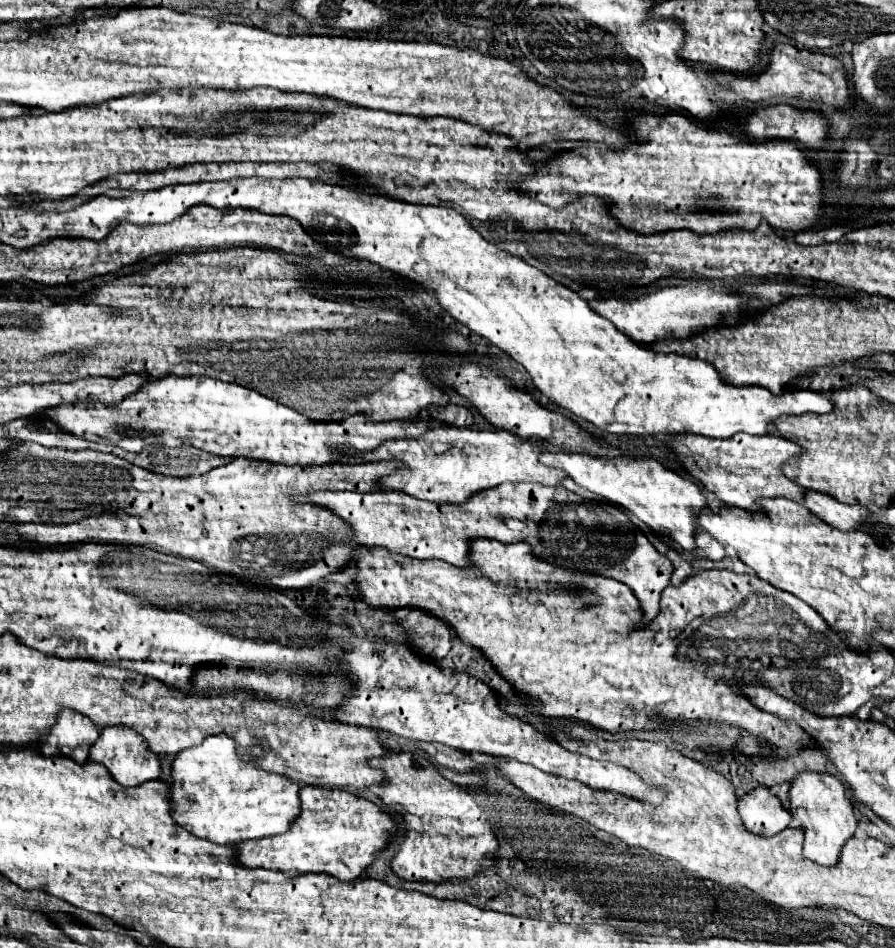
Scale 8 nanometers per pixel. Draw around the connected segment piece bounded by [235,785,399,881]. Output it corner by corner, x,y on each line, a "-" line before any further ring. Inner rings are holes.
301,785
299,797
301,797
301,815
297,817
297,821
291,825
291,829
287,833
263,837
263,839
255,839
255,841
243,841
243,843
235,845
239,851
241,865
281,869
287,875
297,875
297,873
307,873
307,871
329,873
341,881
355,881
373,863
373,855
381,853
389,845
391,839
399,837
395,815
385,813
379,805
375,805
363,797
357,797
357,795
341,791
341,789
311,787
311,785

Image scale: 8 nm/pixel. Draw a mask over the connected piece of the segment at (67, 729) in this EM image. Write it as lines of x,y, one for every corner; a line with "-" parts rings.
61,711
55,727
51,727
47,739
39,747
41,755
55,757
63,755
83,765
89,755
89,747
95,743
99,731
85,715
75,711

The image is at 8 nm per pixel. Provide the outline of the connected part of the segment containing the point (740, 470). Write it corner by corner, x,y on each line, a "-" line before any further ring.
675,435
669,445
677,451
681,463
693,477
697,477
723,503
739,509
755,511
761,497
784,497
803,503
805,489
795,485
781,473
785,465
785,439
777,435
733,435
728,439
714,439
700,435

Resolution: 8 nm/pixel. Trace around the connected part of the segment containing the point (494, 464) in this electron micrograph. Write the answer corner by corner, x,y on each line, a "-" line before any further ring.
437,427
419,439
391,439
383,447
369,451
365,455
355,455
361,461
383,461
399,459
405,469
395,469
383,479
387,489
409,493
417,499
427,499
433,503
465,503
479,489
497,487
505,481
509,483
541,483
541,485
561,485
567,479
565,471
551,469
539,463
535,457
535,447
531,443
519,441
509,431
475,431
457,427

